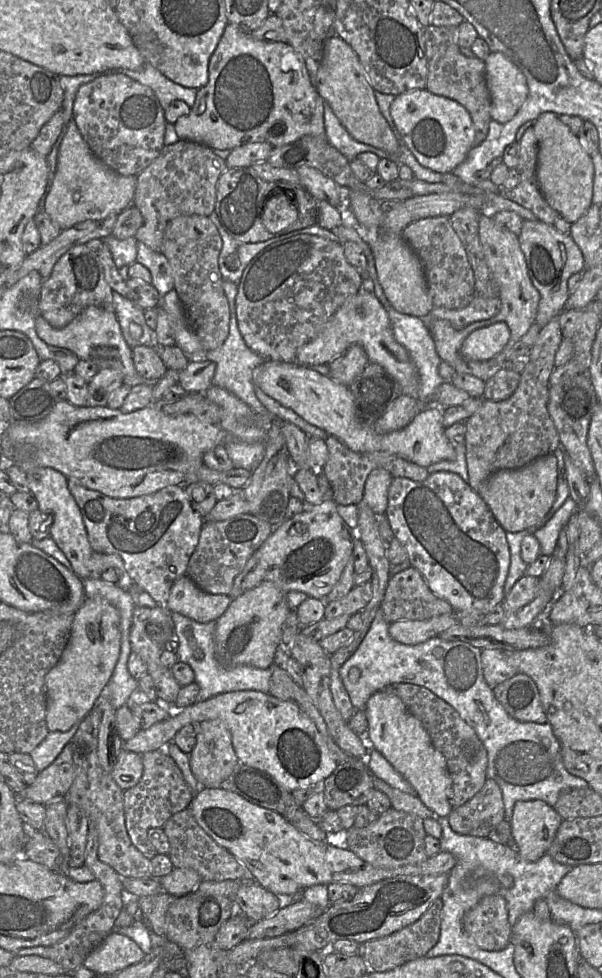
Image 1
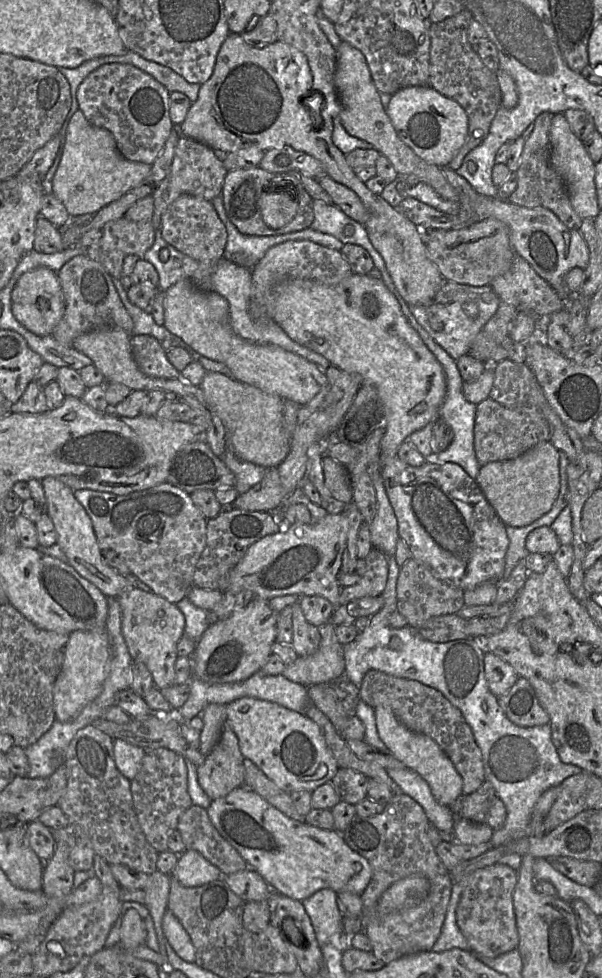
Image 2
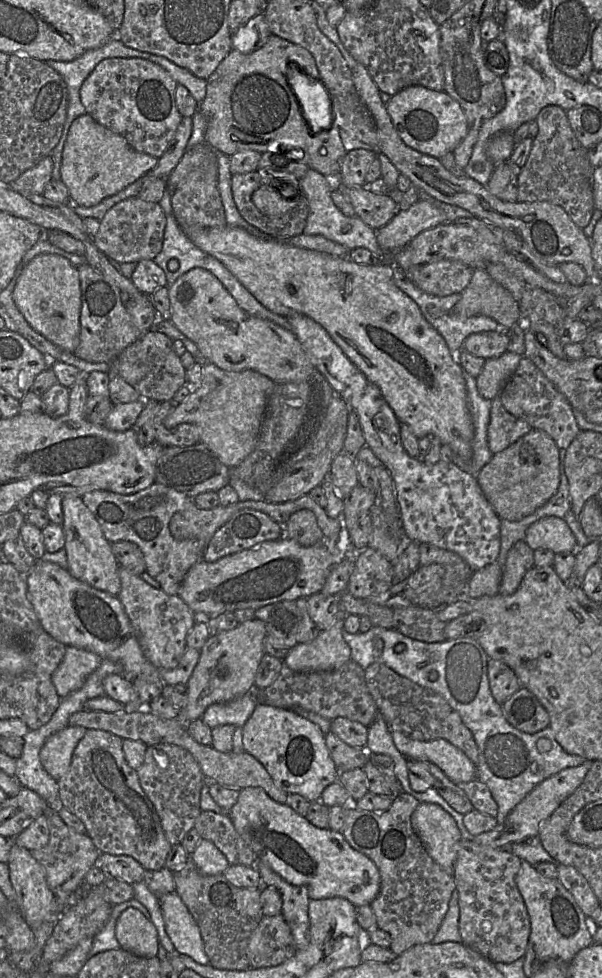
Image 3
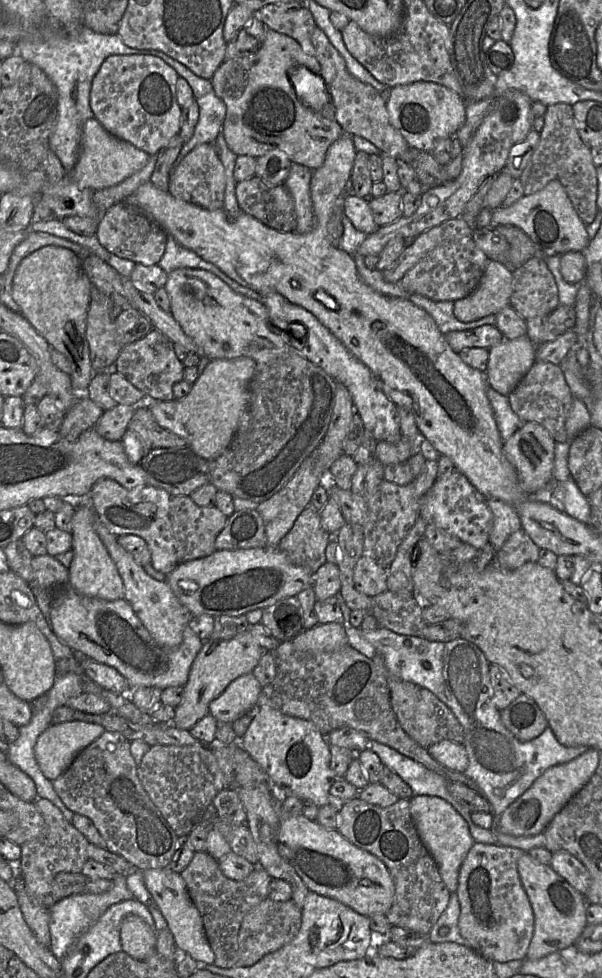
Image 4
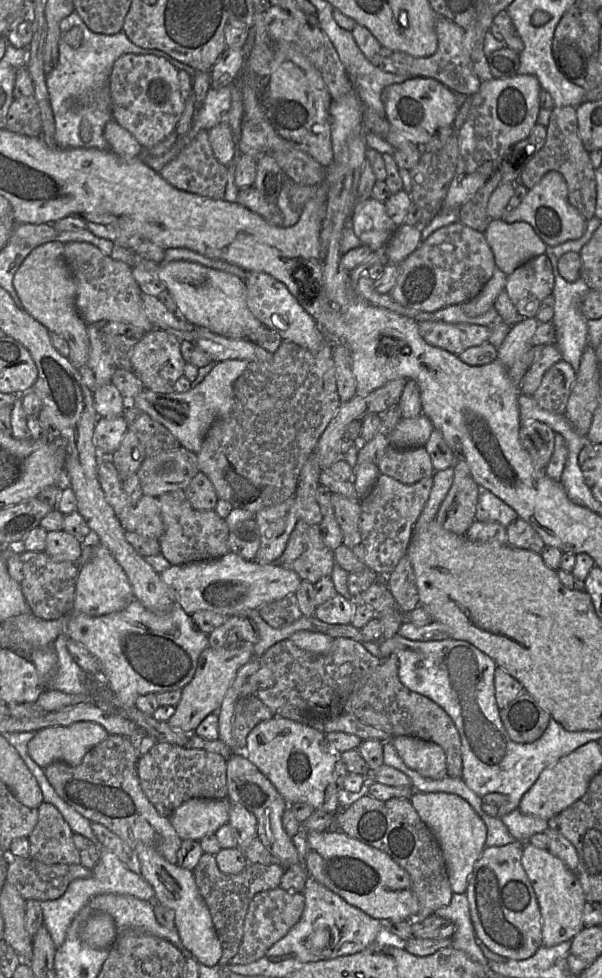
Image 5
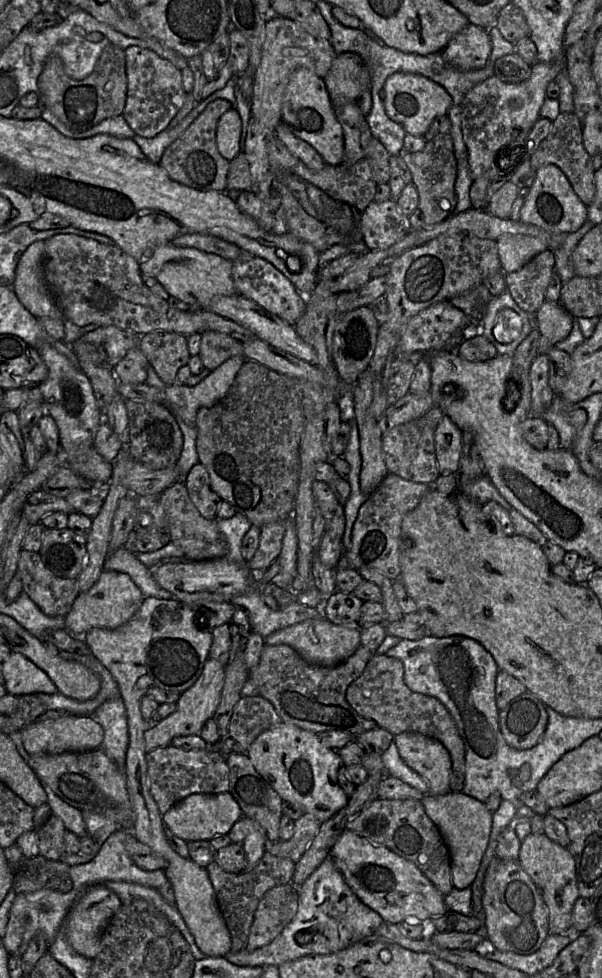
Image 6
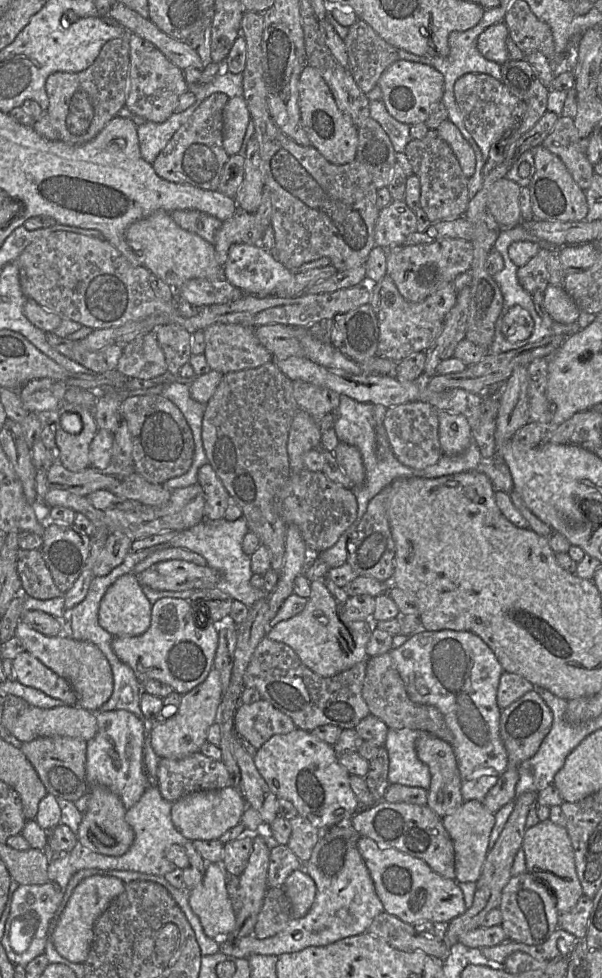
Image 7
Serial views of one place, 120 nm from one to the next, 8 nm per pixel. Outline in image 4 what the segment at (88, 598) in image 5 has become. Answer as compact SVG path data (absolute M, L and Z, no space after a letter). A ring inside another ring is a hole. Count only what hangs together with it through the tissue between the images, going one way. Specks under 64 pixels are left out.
M76 502L72 517L73 559L70 564L68 586L77 593L105 601L124 598L124 587L116 565L95 530L96 513L89 504Z

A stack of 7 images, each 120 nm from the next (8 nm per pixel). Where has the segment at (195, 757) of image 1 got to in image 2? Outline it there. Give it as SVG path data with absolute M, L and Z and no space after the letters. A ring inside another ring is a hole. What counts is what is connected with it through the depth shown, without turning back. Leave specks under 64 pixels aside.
M225 723L220 740L196 770L198 783L211 800L225 797L244 784L243 761L237 736Z

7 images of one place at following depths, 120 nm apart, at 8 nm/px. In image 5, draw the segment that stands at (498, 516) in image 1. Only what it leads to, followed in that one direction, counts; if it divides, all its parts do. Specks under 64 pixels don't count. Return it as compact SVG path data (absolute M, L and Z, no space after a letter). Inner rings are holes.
M531 421L521 425L519 438L537 469L545 470L554 449L555 432L546 424Z

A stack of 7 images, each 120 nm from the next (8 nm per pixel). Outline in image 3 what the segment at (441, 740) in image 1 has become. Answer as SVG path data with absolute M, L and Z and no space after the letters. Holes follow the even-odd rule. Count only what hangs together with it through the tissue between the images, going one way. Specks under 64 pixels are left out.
M375 662L365 669L365 681L379 715L384 718L390 730L399 731L418 741L444 739L477 765L479 751L472 733L462 722L458 712L441 695L397 674L381 662Z

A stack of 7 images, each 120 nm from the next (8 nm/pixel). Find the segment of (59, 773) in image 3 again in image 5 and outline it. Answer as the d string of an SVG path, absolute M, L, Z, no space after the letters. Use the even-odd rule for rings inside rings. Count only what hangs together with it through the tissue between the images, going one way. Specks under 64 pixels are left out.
M94 722L53 726L36 732L28 742L27 751L30 758L42 769L57 761L75 766L108 735L101 725Z

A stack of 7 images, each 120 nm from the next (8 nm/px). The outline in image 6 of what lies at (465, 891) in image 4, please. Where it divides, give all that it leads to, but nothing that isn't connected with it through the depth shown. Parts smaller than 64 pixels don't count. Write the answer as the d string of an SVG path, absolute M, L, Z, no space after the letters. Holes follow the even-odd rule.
M496 857L491 861L483 884L482 908L485 936L497 950L530 955L536 952L549 933L548 909L539 888L522 869L519 861L503 861Z

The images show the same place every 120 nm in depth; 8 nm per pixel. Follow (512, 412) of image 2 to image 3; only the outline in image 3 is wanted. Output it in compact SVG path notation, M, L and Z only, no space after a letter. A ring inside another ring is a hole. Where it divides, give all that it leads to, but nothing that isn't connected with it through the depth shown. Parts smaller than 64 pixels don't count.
M499 399L492 400L487 444L493 455L506 449L532 429L526 421L509 413Z

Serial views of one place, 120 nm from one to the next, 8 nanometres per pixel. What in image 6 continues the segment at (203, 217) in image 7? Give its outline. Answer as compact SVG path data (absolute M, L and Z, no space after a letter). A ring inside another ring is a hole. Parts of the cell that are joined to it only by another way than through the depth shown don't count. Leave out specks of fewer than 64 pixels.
M208 234L181 235L173 239L172 243L178 247L196 248L203 252L216 254L230 261L234 261L242 253L237 245Z

